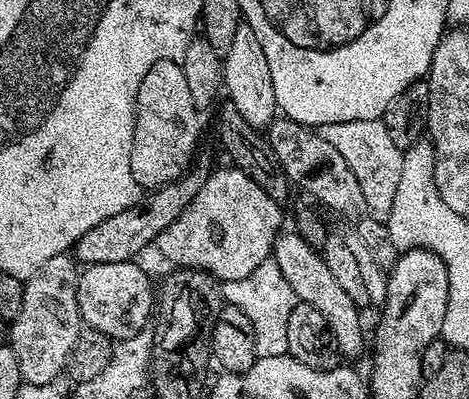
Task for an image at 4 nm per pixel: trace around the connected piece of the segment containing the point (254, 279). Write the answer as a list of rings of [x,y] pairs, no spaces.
[[[272,258],[267,260],[246,278],[222,283],[223,299],[244,311],[253,323],[256,357],[277,357],[288,353],[289,315],[299,303],[298,296],[286,281],[280,267]]]

